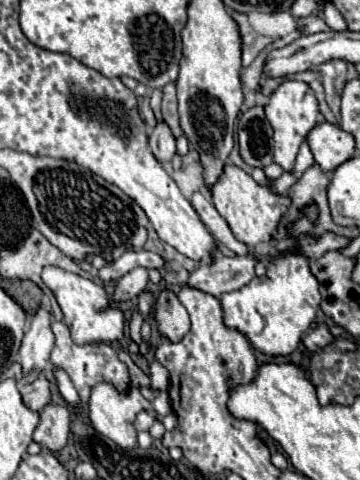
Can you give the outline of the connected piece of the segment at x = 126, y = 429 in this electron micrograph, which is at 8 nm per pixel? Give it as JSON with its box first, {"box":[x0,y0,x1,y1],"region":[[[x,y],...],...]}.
{"box":[89,383,151,451],"region":[[[99,383],[93,387],[91,391],[91,401],[89,401],[89,417],[91,417],[91,425],[105,437],[109,437],[111,441],[115,441],[119,447],[131,451],[137,447],[137,431],[133,427],[135,415],[143,409],[149,409],[151,403],[139,393],[137,387],[131,387],[125,393],[119,393],[115,387],[111,387],[109,383]]]}

